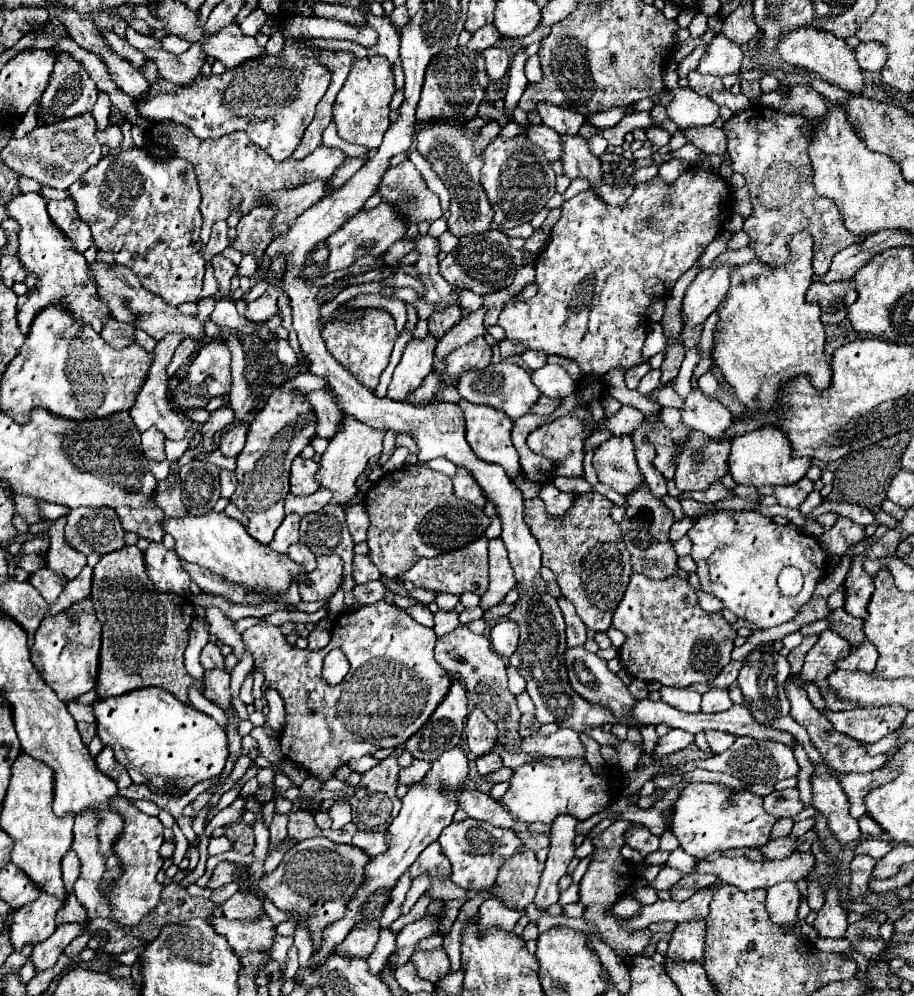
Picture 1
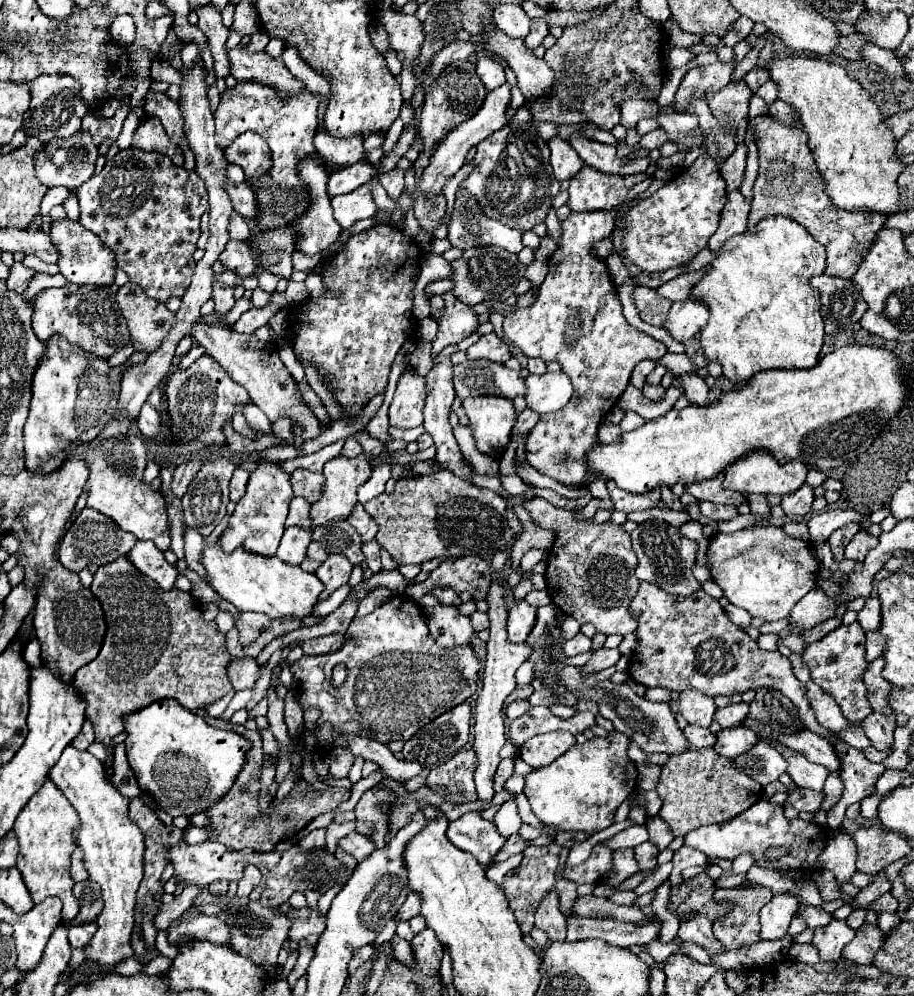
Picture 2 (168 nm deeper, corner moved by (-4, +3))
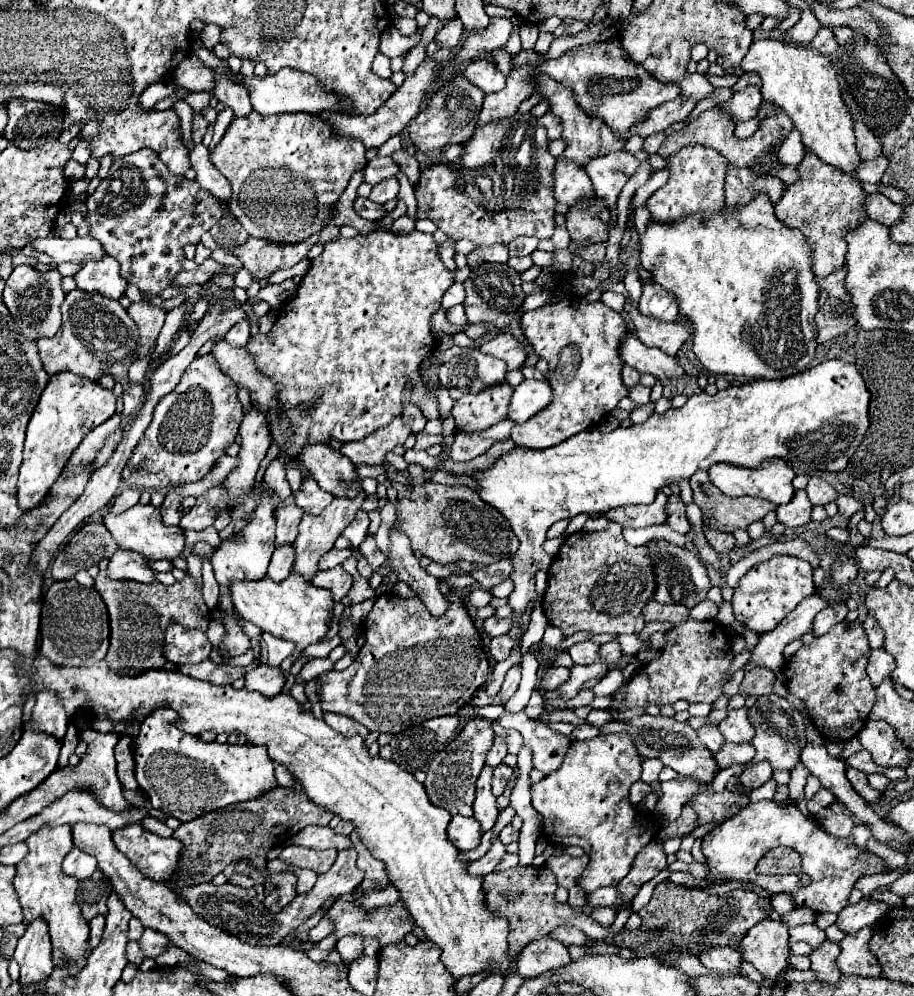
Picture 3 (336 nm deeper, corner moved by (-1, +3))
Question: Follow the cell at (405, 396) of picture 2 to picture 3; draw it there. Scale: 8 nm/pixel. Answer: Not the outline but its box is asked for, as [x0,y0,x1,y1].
[340,416,410,466]

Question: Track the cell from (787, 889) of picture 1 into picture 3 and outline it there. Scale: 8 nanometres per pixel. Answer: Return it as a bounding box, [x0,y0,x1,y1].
[740,920,788,980]

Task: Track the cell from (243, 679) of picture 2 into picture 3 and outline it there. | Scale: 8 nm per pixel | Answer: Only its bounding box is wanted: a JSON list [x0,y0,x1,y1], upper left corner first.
[244,664,286,698]

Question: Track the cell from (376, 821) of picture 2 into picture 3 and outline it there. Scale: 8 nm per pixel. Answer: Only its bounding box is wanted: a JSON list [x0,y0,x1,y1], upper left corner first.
[350,832,390,892]

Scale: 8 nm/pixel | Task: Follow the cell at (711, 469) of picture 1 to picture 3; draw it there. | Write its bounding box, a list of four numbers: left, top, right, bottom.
[690,472,776,534]

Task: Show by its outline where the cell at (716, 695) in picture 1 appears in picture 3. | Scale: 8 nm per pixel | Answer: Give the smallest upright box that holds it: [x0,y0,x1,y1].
[718,708,754,744]

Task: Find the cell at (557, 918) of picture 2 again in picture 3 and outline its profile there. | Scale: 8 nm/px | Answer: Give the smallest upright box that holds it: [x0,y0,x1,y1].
[516,936,570,978]

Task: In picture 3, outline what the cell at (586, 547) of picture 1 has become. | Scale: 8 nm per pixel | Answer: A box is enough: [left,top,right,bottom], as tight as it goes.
[542,522,656,638]

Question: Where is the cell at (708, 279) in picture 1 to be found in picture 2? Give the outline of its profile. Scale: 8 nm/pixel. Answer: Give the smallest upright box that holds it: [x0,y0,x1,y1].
[665,296,711,342]

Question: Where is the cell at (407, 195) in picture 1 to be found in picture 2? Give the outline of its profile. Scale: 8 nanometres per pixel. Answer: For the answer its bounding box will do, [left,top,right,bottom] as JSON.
[379,168,405,198]

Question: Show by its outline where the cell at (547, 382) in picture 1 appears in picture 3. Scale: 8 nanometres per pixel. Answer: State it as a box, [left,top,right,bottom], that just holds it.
[506,380,552,422]

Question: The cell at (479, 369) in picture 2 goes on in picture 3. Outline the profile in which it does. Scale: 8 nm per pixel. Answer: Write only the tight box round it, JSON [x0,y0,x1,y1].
[438,348,506,400]

